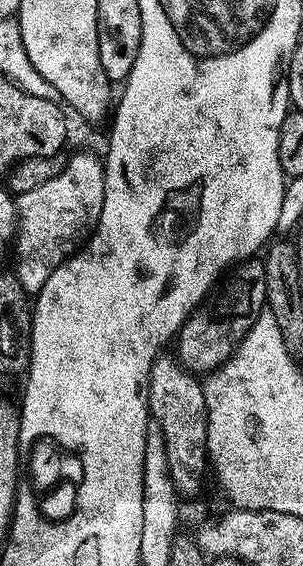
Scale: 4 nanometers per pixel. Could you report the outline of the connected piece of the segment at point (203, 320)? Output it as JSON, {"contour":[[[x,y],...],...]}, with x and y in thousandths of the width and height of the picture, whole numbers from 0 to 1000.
{"contour":[[[871,461],[792,463],[769,472],[769,484],[772,491],[749,489],[729,500],[690,539],[637,555],[587,588],[581,638],[617,657],[667,664],[683,657],[723,654],[756,633],[772,631],[776,615],[799,606],[805,594],[818,594],[832,572],[845,572],[878,541]]]}

